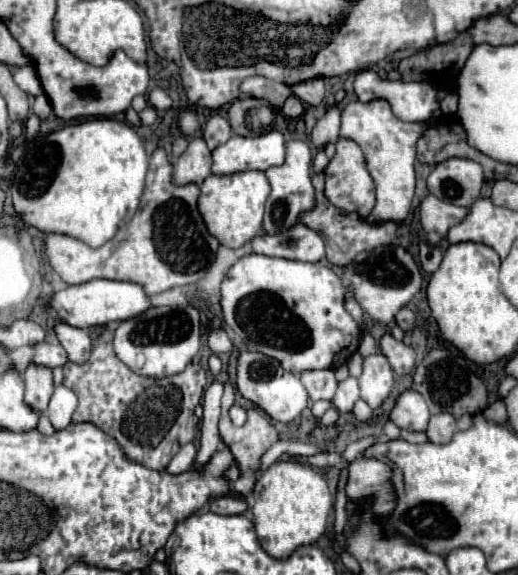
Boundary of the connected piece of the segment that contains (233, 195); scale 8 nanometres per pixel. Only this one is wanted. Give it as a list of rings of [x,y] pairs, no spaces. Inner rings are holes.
[[[238,172],[232,176],[214,176],[210,174],[200,186],[198,210],[206,228],[222,246],[228,248],[242,248],[250,242],[262,228],[262,214],[264,202],[270,194],[270,184],[264,172]]]

